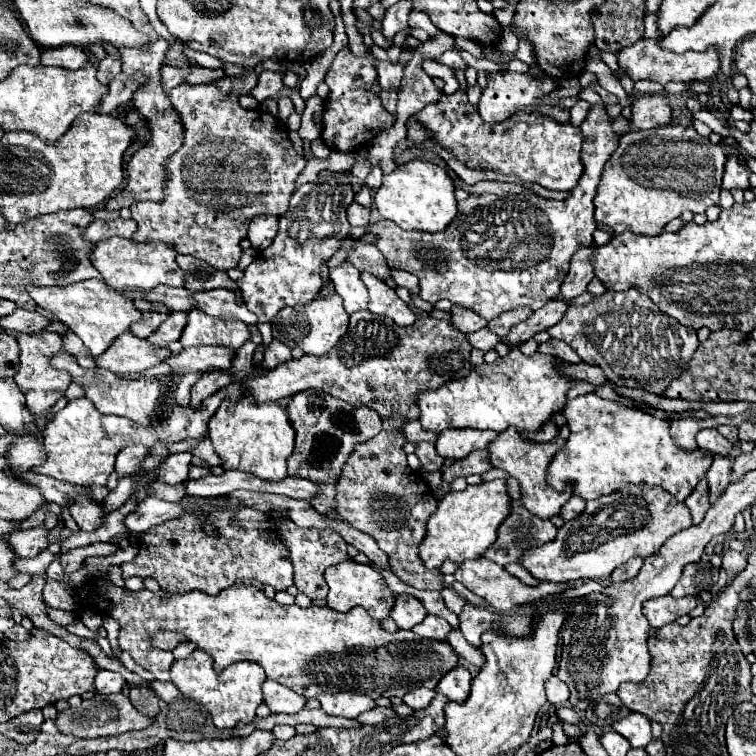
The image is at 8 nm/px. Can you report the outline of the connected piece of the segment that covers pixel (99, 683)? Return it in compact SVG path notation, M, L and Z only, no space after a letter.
M103 669L95 677L95 693L101 693L101 695L119 693L123 685L125 685L125 679L119 673L113 673L113 671Z

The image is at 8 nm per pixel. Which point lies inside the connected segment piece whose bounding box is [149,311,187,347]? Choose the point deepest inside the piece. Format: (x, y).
(170, 330)

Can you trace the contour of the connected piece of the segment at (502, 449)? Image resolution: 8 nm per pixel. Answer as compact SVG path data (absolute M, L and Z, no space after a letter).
M509 427L507 431L499 433L499 437L489 445L489 459L493 463L493 467L499 467L503 471L507 471L511 477L515 477L521 483L521 491L523 491L523 499L521 503L537 517L541 519L551 519L555 515L561 513L561 507L571 499L569 491L553 491L553 487L547 485L547 469L549 463L553 461L553 455L565 445L563 437L555 437L551 441L545 443L533 443L523 439L521 435L517 435L517 431L513 431L513 427Z

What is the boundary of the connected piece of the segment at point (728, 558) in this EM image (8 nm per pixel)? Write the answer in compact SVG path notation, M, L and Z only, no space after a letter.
M725 551L723 553L723 569L727 571L727 575L733 579L737 573L741 573L743 569L745 569L745 565L747 565L747 559L745 559L745 555L741 555L739 551Z

